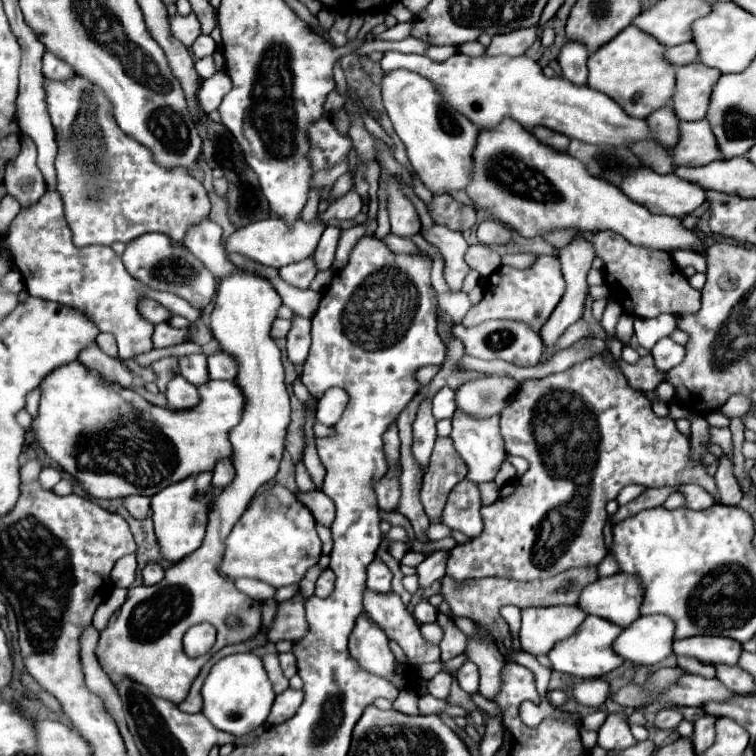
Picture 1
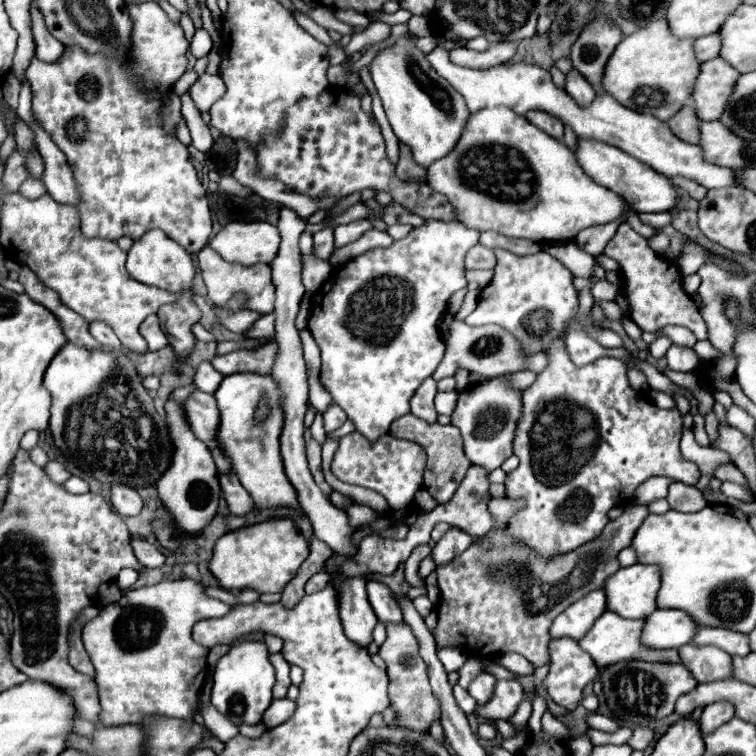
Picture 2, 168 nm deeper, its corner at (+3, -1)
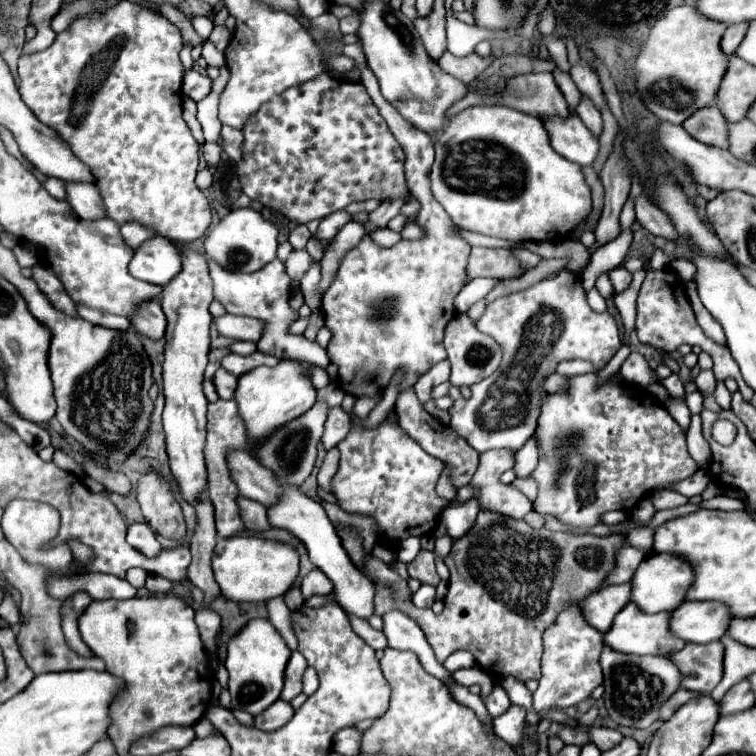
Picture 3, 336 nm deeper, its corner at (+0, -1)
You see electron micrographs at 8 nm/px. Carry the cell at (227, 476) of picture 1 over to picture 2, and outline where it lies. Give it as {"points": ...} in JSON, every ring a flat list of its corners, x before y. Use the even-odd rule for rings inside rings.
{"points":[[236,474,220,476,220,486,222,486,224,498,230,506,230,512,234,516,246,516,254,510,254,500,252,500,252,496,248,496,246,488,238,482]]}

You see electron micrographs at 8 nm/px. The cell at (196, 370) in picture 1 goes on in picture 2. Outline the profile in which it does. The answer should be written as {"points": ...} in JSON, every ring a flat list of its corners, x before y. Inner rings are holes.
{"points":[[202,362,196,370,196,376,194,376,194,384,202,390,202,392,208,392,208,394,214,394,222,382,222,374,214,370,214,366,210,362]]}

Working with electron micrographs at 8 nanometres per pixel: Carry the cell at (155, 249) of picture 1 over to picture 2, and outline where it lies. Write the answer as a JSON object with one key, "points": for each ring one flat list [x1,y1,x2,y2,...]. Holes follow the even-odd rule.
{"points":[[160,230,146,232,140,240,134,240,132,248,128,250,126,270,134,280,148,284,148,286,168,290,172,294,178,294,182,290,190,290,192,278,196,272,192,256,188,252,184,252,184,248,180,248,180,244,172,244,172,240,168,240,168,236,164,236,164,232,160,232]]}

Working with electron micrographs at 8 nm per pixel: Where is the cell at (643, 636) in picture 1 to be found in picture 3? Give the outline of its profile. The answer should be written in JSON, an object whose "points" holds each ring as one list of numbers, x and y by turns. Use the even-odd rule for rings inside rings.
{"points":[[683,602,671,612,669,628,673,636,685,642,707,644,725,634,729,620,731,616,727,616,727,608,723,608,723,604]]}

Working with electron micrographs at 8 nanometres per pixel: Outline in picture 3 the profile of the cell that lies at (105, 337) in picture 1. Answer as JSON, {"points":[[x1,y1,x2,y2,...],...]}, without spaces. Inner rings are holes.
{"points":[[77,306,77,314,95,324,95,326,101,326,101,328,109,328,109,330,119,330,119,332,127,332,129,328,129,320,125,320,123,316,115,316,115,314,107,314,107,312,101,312,101,310,93,310,93,308,83,308,83,306]]}

